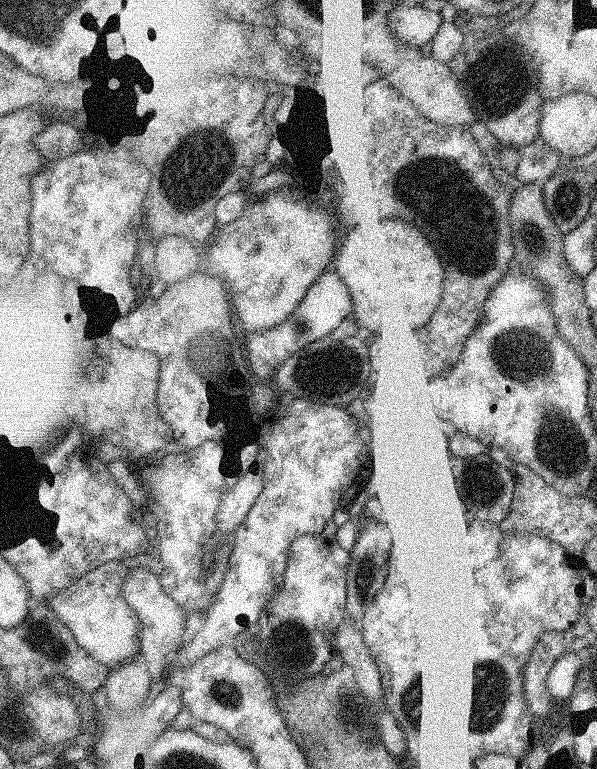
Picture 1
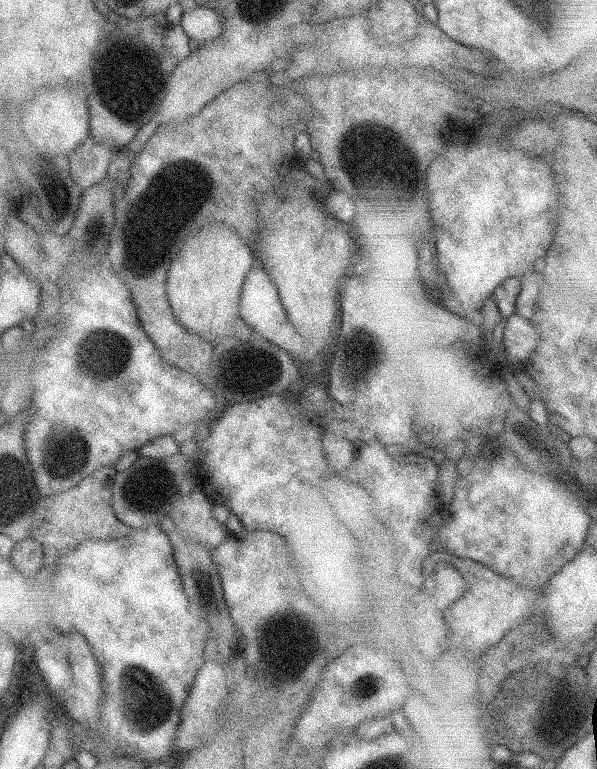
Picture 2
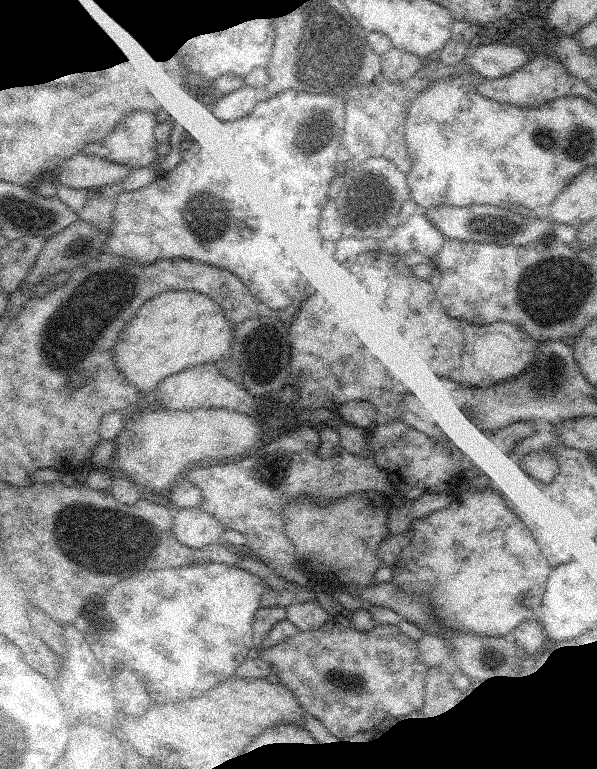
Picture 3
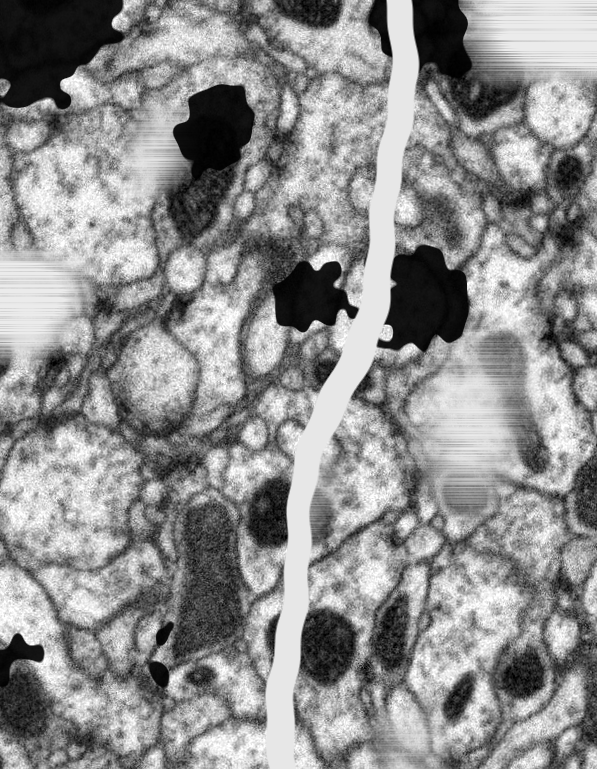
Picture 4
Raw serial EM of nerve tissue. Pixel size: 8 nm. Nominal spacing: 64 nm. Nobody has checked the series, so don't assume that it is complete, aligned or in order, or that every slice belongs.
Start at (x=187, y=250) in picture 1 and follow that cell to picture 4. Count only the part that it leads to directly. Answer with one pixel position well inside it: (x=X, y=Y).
(x=189, y=271)

